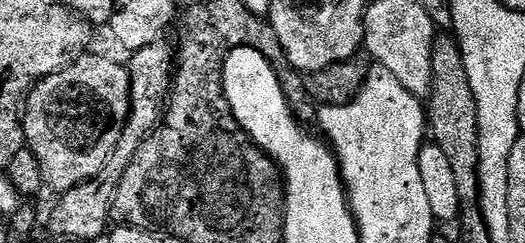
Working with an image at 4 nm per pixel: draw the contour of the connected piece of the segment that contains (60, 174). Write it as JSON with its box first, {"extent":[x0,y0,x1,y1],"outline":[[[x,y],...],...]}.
{"extent":[22,55,130,195],"outline":[[[85,55],[62,71],[42,79],[28,93],[22,105],[24,123],[24,140],[26,147],[38,159],[38,167],[42,169],[44,189],[53,189],[56,195],[78,187],[82,182],[96,177],[98,171],[110,159],[114,147],[128,121],[130,103],[130,83],[127,68],[108,57],[92,57]]]}

